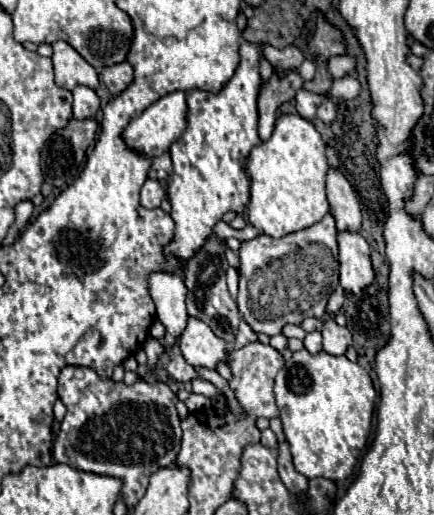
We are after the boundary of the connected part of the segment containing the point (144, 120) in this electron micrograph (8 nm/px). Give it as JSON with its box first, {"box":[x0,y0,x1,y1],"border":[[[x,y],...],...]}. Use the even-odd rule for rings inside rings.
{"box":[123,92,187,154],"border":[[[171,92],[153,102],[141,116],[133,118],[123,132],[131,148],[147,154],[147,150],[169,150],[187,128],[185,92]]]}

